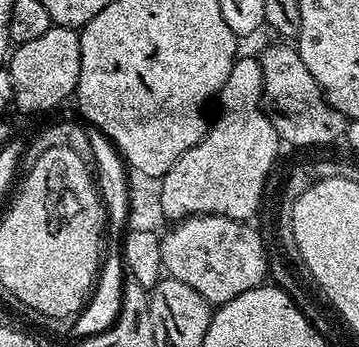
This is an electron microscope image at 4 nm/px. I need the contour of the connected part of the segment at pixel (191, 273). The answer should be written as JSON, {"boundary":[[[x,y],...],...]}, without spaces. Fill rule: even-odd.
{"boundary":[[[214,213],[178,221],[161,237],[161,268],[168,276],[179,279],[179,283],[187,283],[187,287],[199,291],[210,306],[231,303],[235,295],[257,289],[267,281],[267,241],[251,226]]]}

